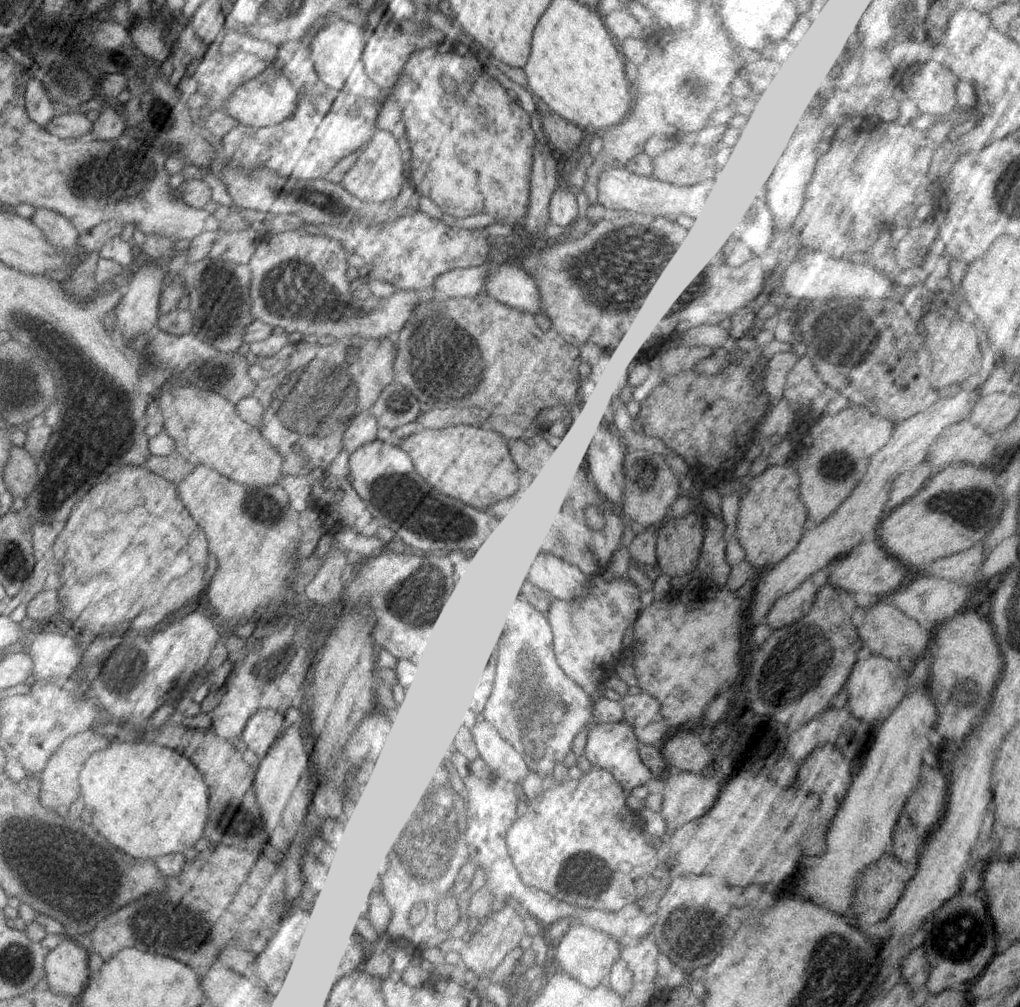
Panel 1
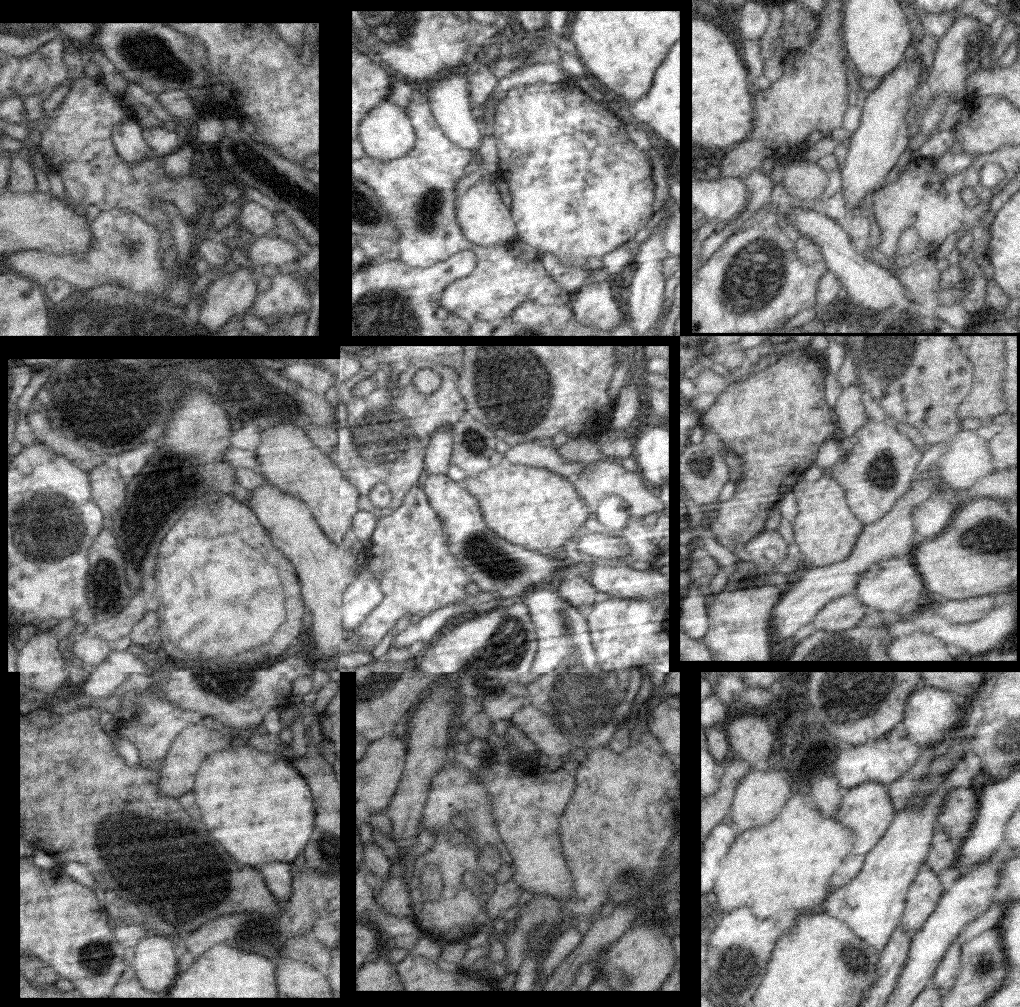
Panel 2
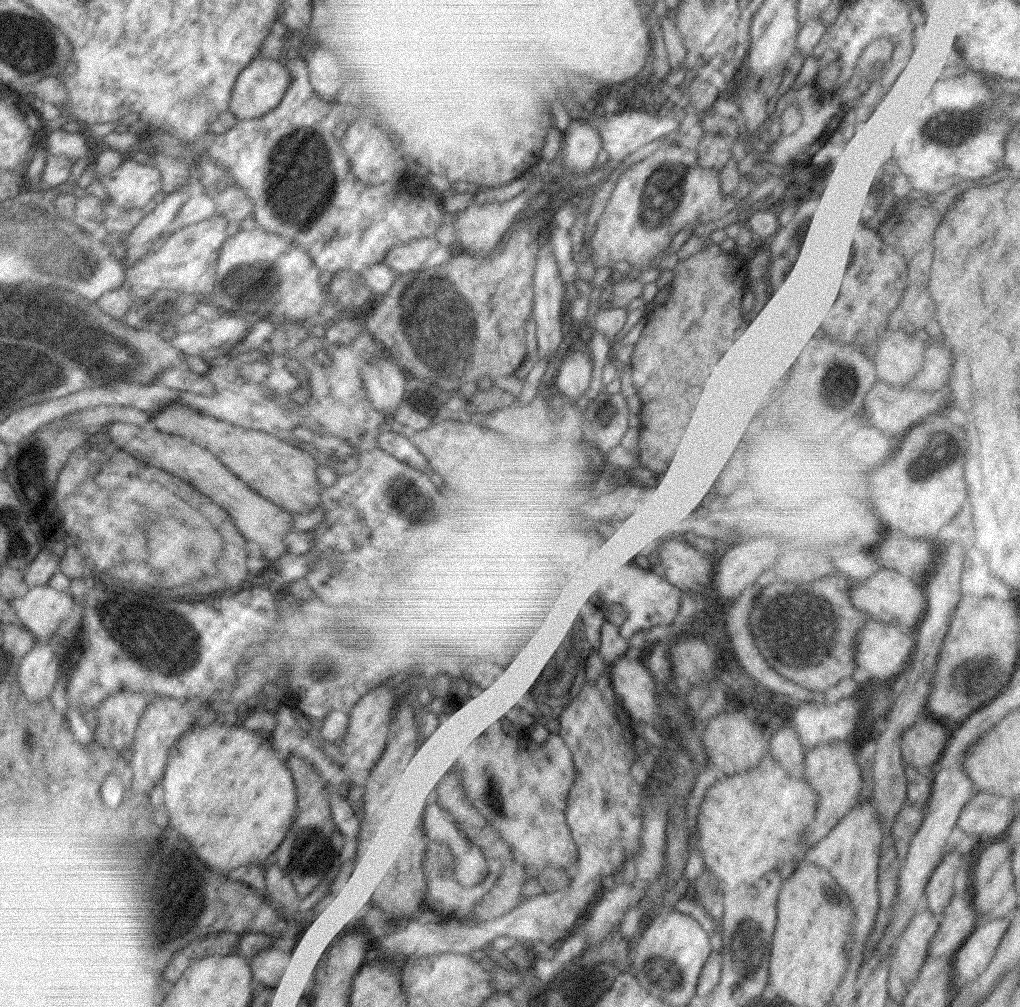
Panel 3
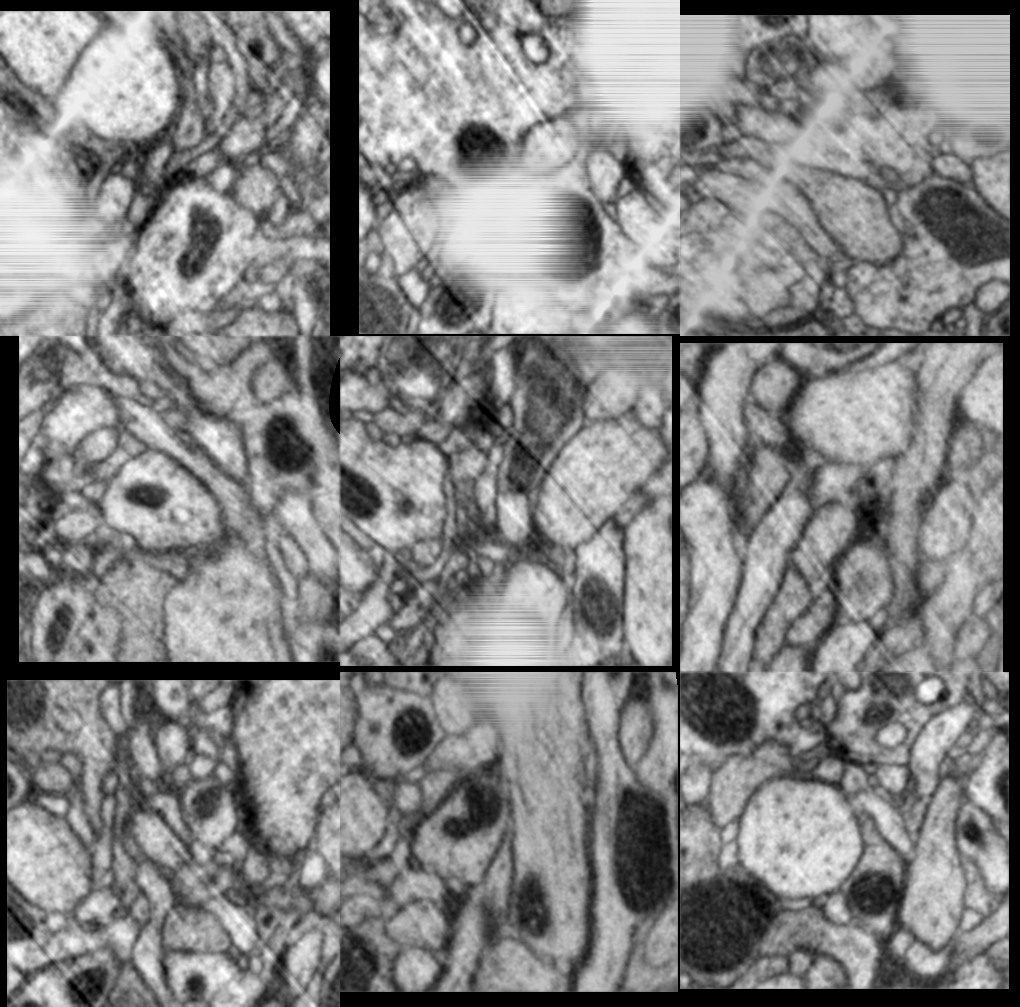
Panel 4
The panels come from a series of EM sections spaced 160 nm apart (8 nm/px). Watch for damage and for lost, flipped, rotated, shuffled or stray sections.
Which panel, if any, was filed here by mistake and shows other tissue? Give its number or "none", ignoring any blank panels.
none

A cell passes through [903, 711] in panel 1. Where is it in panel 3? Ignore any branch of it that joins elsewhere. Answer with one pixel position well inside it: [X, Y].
[852, 854]

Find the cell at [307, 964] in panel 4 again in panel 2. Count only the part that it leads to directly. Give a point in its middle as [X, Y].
[892, 538]

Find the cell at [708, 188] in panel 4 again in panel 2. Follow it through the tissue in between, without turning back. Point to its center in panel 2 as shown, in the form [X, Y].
[334, 582]

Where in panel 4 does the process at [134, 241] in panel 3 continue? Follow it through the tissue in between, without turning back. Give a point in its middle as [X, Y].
[408, 83]

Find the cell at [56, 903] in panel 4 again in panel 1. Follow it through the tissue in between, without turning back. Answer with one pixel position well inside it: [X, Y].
[471, 465]

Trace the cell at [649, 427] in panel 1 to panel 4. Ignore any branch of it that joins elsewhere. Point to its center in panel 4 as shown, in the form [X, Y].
[300, 738]

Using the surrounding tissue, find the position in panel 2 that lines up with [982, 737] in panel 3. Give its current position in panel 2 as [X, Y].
[1007, 798]

